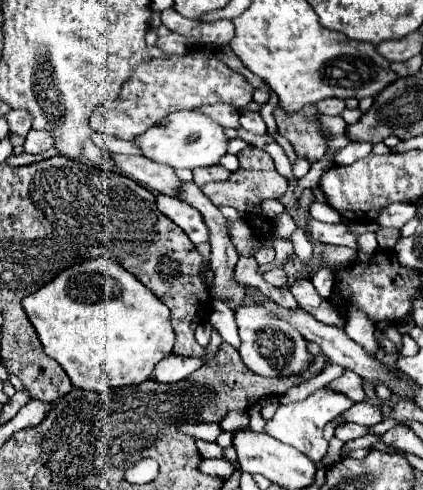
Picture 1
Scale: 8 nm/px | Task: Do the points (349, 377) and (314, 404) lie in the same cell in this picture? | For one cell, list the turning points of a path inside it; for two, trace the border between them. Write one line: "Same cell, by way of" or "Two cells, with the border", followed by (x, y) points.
Two cells, with the border (327, 387), (330, 387), (332, 390), (341, 392), (342, 394), (345, 394), (346, 396), (348, 396), (348, 398), (351, 398), (355, 403)

